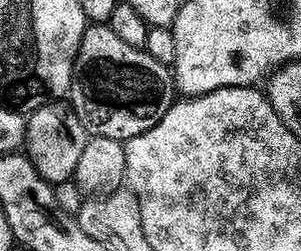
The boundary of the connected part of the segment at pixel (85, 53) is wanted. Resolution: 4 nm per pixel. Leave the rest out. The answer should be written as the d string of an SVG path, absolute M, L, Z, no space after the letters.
M88 24L84 27L72 65L72 79L66 98L89 135L110 136L110 140L125 143L134 136L142 136L142 132L150 132L150 128L166 116L174 101L174 74L169 66L147 54L144 47L125 44L107 24Z

